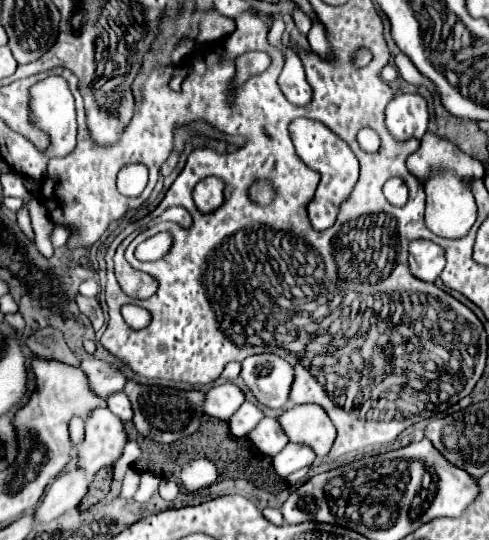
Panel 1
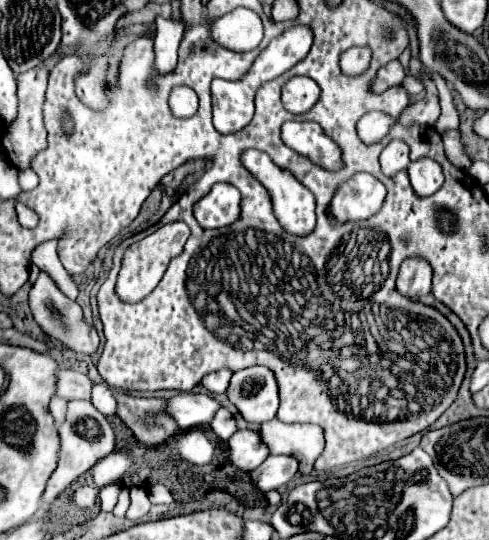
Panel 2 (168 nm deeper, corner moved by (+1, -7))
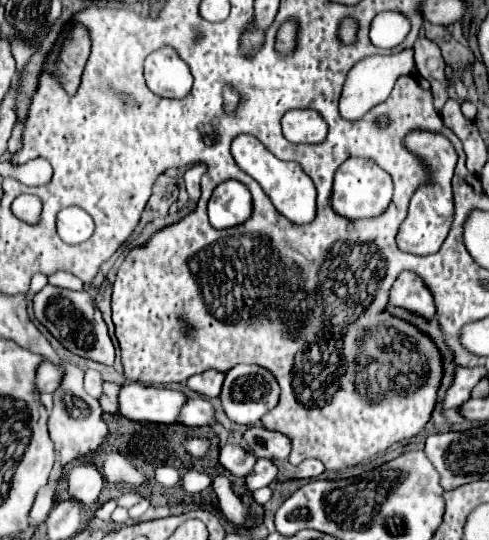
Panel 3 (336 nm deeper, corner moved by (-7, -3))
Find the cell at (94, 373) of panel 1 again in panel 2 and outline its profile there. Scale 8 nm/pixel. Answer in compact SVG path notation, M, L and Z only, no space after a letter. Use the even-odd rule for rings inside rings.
M59 370L57 396L65 400L91 400L93 382L87 374L77 370Z

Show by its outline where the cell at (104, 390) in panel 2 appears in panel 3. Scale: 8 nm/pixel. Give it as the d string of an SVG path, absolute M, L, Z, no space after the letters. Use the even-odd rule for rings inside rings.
M85 370L85 380L83 382L85 382L85 390L87 390L89 396L93 396L93 398L101 396L103 380L101 380L101 374L97 370Z

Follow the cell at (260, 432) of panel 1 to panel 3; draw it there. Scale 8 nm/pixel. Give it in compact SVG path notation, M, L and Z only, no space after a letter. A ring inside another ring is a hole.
M233 444L223 446L219 452L219 464L233 476L241 476L241 478L251 472L255 460L257 458L253 454L247 454L241 446L233 446Z

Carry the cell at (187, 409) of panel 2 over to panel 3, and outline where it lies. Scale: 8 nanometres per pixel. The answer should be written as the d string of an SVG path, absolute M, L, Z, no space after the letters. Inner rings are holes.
M125 382L119 390L117 414L135 422L175 422L187 396L169 388L143 386L141 382Z

